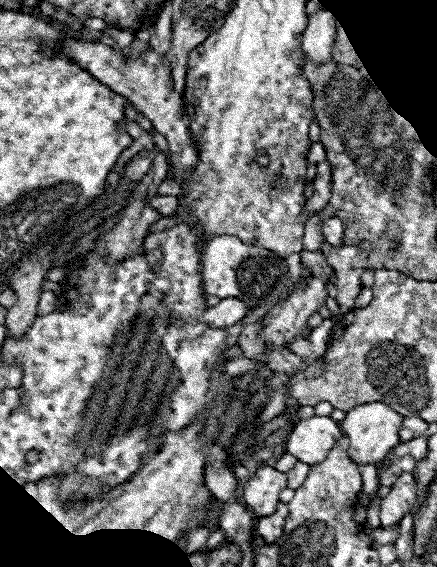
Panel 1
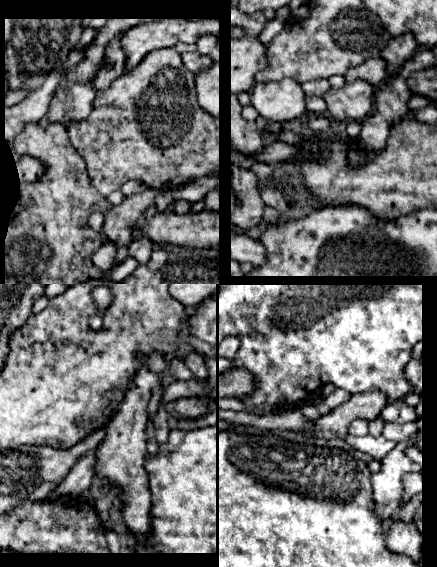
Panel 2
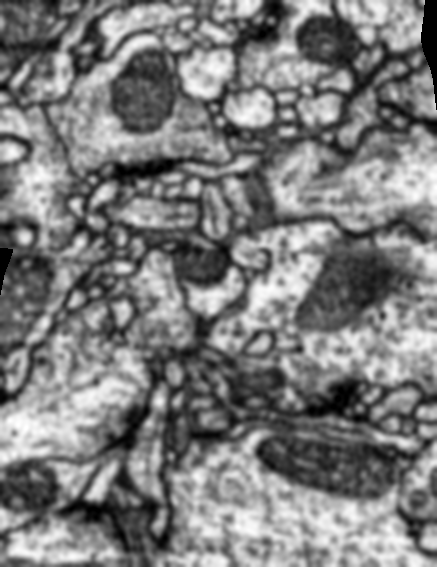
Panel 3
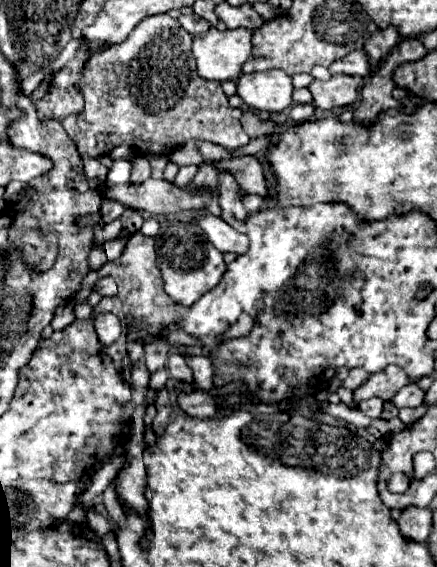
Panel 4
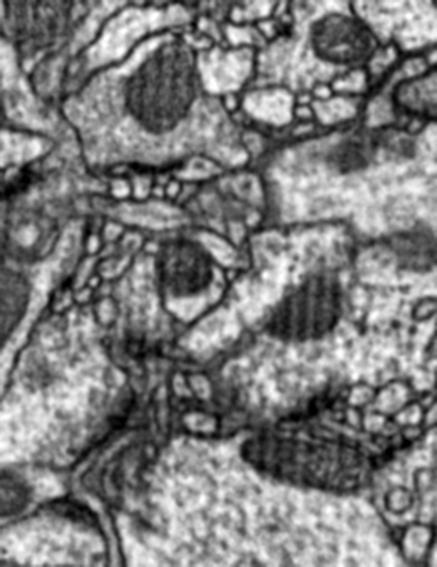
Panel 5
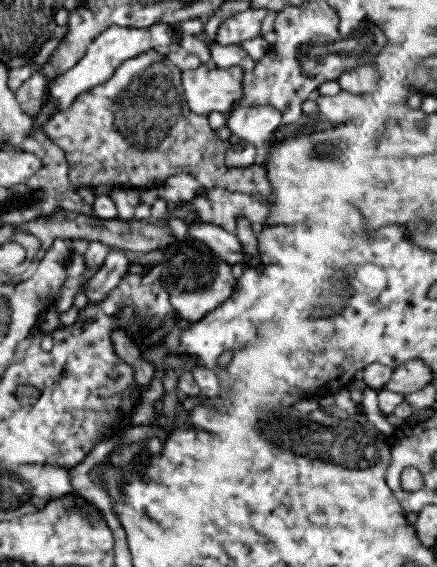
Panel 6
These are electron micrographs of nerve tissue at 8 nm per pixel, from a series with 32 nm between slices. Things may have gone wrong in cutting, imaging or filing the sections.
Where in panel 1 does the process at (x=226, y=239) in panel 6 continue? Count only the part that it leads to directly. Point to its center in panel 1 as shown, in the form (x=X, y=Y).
(x=229, y=311)

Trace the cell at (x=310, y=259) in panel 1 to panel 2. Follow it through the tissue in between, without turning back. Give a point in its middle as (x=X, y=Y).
(x=141, y=250)

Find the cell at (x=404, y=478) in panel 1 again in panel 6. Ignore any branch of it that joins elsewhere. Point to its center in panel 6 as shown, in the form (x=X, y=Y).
(x=244, y=26)

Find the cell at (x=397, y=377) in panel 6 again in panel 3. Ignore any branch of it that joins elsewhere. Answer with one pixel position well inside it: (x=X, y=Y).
(x=407, y=398)

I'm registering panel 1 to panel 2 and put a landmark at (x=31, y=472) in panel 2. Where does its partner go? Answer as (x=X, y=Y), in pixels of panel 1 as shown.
(x=198, y=10)

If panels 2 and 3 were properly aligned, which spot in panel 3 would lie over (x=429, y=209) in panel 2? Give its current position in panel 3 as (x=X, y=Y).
(x=400, y=218)

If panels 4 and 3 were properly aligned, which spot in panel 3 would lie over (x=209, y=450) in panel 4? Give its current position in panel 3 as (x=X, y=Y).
(x=228, y=466)

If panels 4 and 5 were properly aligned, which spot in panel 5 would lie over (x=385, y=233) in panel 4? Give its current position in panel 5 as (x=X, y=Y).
(x=387, y=250)

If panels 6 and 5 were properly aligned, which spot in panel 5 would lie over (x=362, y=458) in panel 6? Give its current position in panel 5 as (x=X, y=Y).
(x=348, y=478)

